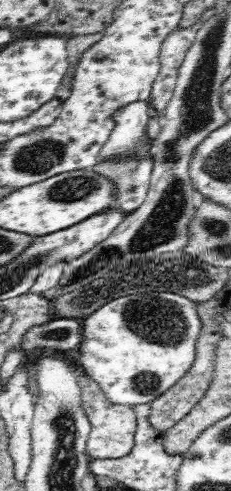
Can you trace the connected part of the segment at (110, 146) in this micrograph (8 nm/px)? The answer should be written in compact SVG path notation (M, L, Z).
M138 101L122 106L120 110L116 110L114 114L114 128L102 145L99 152L101 160L110 160L110 158L127 158L127 160L136 160L136 158L148 158L153 156L151 148L153 143L148 143L146 137L146 126L148 126L148 102Z

